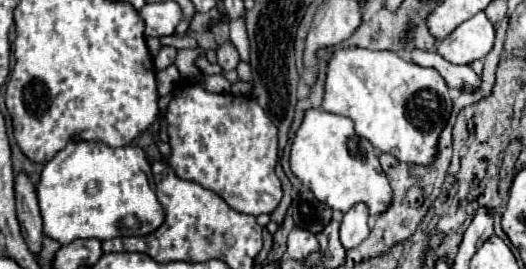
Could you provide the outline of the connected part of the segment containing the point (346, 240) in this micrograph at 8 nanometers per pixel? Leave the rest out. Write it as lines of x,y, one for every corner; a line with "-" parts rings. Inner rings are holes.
357,203
353,205
345,215
343,215
343,221
341,221
341,231
339,231
339,237
341,237
341,245
345,249
351,249
351,247
357,247
361,241
367,239
369,235
369,207
365,207
365,203

